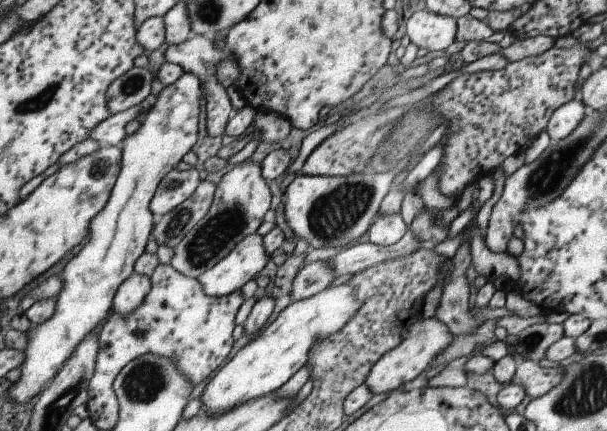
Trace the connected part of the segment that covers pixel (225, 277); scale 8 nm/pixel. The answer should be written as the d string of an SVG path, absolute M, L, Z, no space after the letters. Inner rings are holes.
M253 232L243 237L217 264L196 279L203 294L222 296L238 290L253 279L269 260L265 256L262 236Z

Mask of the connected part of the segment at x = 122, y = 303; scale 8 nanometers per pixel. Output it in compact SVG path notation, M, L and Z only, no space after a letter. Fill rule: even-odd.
M133 272L119 286L113 295L111 309L115 310L117 314L125 316L125 314L131 314L131 310L137 304L143 302L141 298L145 298L145 294L149 292L149 277L139 276L139 274Z

